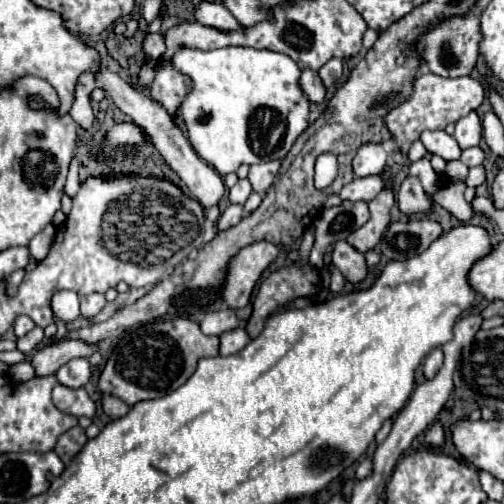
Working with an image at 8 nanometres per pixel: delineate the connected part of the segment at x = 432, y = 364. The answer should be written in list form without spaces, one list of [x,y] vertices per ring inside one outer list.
[[[436,347],[436,349],[426,357],[426,361],[424,361],[424,375],[426,375],[426,379],[432,379],[432,377],[440,371],[442,361],[444,361],[442,349],[440,349],[440,347]]]

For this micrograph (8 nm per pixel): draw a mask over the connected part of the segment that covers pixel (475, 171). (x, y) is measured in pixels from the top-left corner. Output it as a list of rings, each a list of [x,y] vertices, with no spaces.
[[[478,165],[478,167],[472,167],[472,169],[470,169],[470,175],[468,175],[468,181],[466,181],[466,185],[478,187],[478,185],[482,185],[484,181],[486,181],[484,167],[482,167],[482,165]]]

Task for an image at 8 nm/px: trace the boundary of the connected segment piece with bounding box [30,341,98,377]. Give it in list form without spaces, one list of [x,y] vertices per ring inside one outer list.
[[[60,341],[46,345],[44,349],[38,349],[30,363],[36,371],[36,377],[46,377],[46,375],[54,375],[70,359],[88,357],[94,351],[98,351],[96,345],[88,345],[84,341]]]

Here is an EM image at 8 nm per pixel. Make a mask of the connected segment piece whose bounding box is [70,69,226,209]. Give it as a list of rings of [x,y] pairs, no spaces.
[[[100,69],[100,73],[98,73],[96,77],[94,77],[92,73],[86,73],[86,75],[80,77],[80,81],[78,81],[78,91],[76,91],[76,101],[74,101],[72,109],[70,109],[70,117],[78,123],[78,127],[90,129],[92,123],[94,123],[94,115],[92,115],[92,107],[90,107],[90,99],[88,99],[88,95],[90,95],[90,91],[92,91],[94,87],[106,89],[106,91],[110,93],[112,101],[118,105],[118,109],[124,111],[126,115],[130,115],[132,121],[134,121],[138,127],[144,129],[144,133],[150,137],[150,141],[154,143],[154,147],[158,149],[158,153],[164,157],[164,161],[172,167],[172,171],[178,173],[178,177],[182,179],[182,183],[190,189],[190,193],[192,193],[206,209],[210,209],[212,205],[218,205],[218,201],[222,199],[224,189],[226,189],[222,177],[220,177],[204,159],[200,159],[200,157],[196,155],[194,147],[192,147],[190,141],[184,137],[182,129],[174,123],[174,119],[166,113],[166,109],[162,109],[162,105],[158,105],[154,99],[146,97],[140,89],[136,89],[136,87],[132,87],[130,83],[122,81],[116,73]]]

